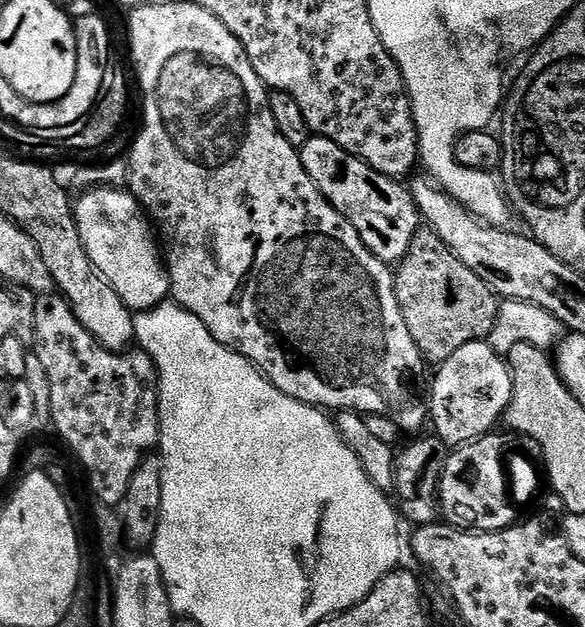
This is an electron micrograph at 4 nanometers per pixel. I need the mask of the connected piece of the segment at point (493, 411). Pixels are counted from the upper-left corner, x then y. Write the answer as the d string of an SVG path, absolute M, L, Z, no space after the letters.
M481 340L462 344L454 356L450 356L445 362L439 363L436 379L432 382L432 399L427 399L426 406L430 411L430 426L436 429L436 434L441 438L439 441L445 447L455 448L465 446L467 442L474 442L483 438L485 434L493 433L504 417L504 411L508 409L512 399L512 372L508 363L501 355L494 352L494 348L487 341Z

